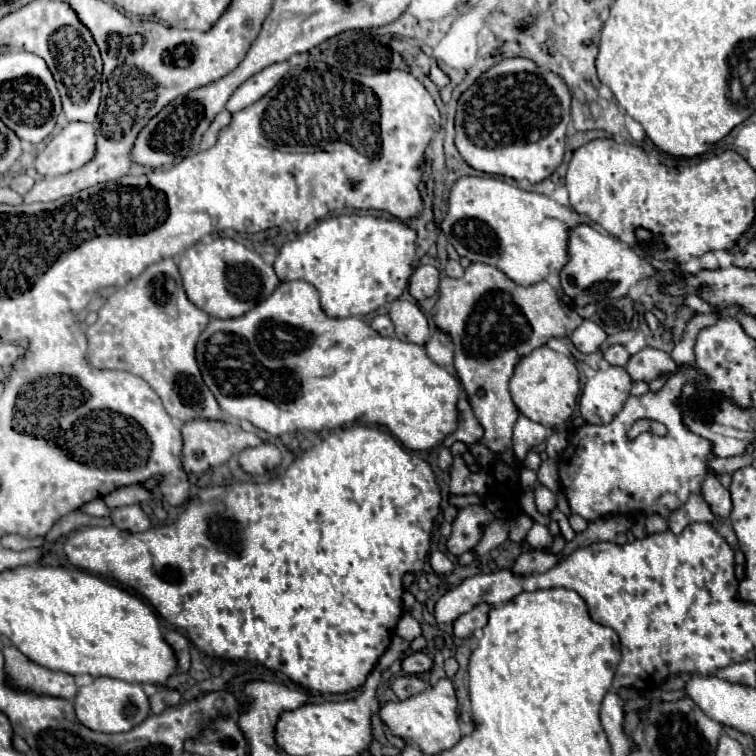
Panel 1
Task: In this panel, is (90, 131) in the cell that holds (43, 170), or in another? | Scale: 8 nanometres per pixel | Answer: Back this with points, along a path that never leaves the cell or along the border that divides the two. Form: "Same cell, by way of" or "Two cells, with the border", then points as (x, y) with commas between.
Same cell, by way of (54, 160), (76, 145)

